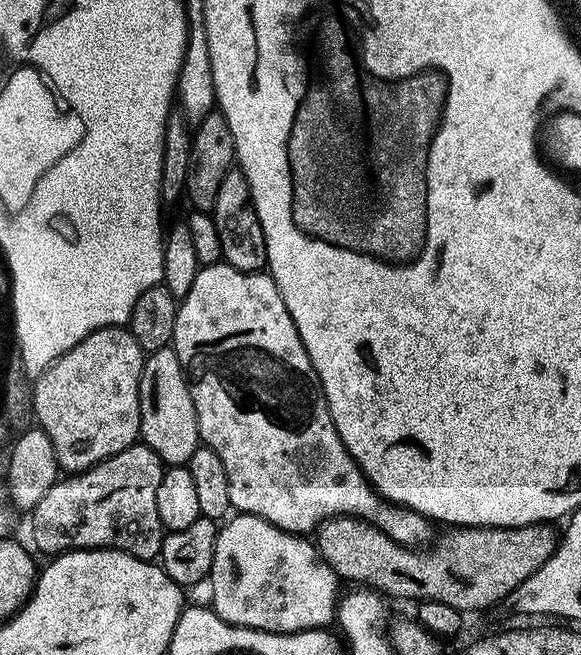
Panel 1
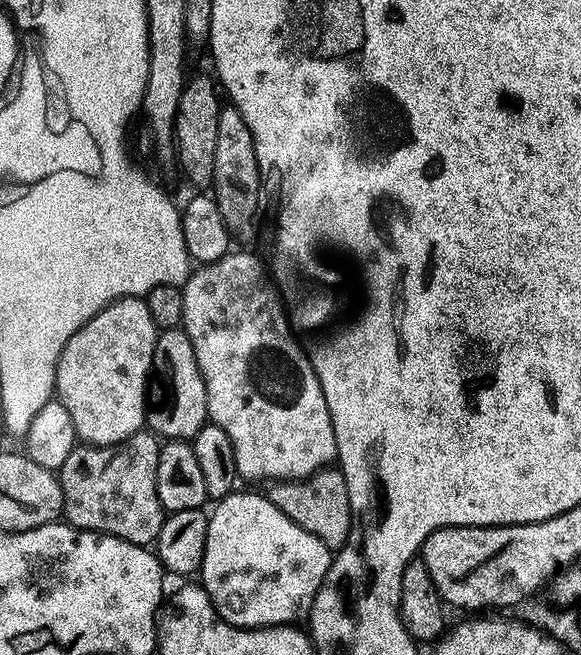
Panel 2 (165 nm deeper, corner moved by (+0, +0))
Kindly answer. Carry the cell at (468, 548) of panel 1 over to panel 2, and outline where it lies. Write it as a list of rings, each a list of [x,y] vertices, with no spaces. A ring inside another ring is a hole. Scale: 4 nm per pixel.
[[[317,470],[307,478],[297,479],[295,482],[276,482],[267,489],[266,495],[272,503],[276,504],[292,519],[298,522],[310,534],[314,534],[330,550],[339,550],[349,543],[350,529],[352,527],[352,510],[348,506],[348,491],[344,485],[344,474],[339,470],[324,472],[328,470]]]

